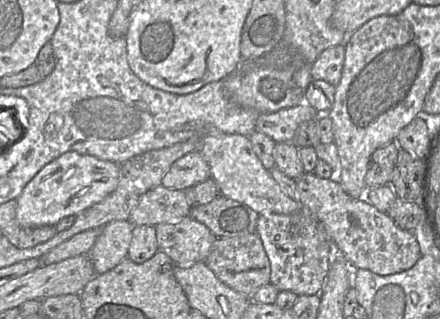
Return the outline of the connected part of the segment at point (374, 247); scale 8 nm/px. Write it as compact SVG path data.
M314 172L304 173L296 181L296 201L315 217L339 254L353 270L366 269L381 276L411 269L422 257L412 231L400 228L387 212L379 211L364 198L352 198L334 178L321 178Z

